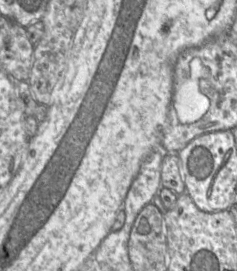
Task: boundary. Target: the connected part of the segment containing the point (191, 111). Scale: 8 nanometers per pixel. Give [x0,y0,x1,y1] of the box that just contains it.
[172,61,210,124]

